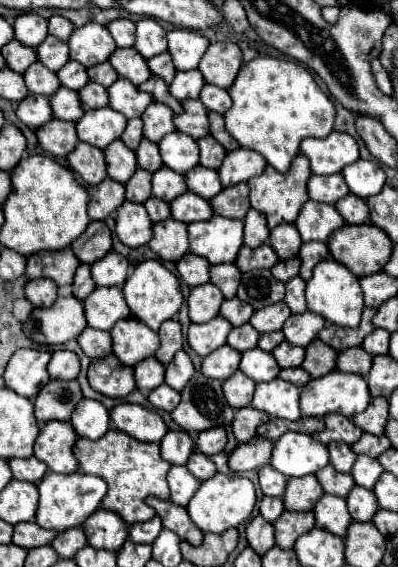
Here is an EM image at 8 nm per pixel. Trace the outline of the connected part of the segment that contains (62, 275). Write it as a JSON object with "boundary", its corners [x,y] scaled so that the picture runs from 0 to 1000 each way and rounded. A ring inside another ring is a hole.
{"boundary":[[[176,437],[161,441],[111,441],[70,451],[65,462],[65,490],[126,490],[146,504],[181,501],[186,480],[201,469],[201,459]]]}

